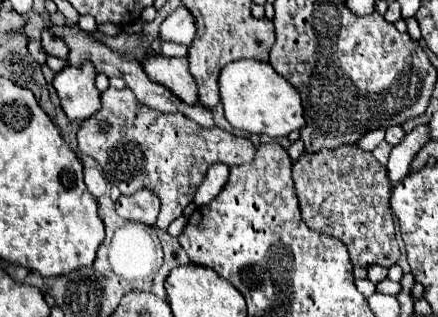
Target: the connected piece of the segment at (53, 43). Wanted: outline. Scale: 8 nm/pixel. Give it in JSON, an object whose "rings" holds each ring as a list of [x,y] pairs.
{"rings":[[[43,31],[43,35],[41,35],[41,43],[43,43],[43,49],[45,49],[47,55],[53,55],[53,57],[65,59],[67,53],[69,53],[67,45],[65,45],[61,39],[53,37],[49,31]]]}

